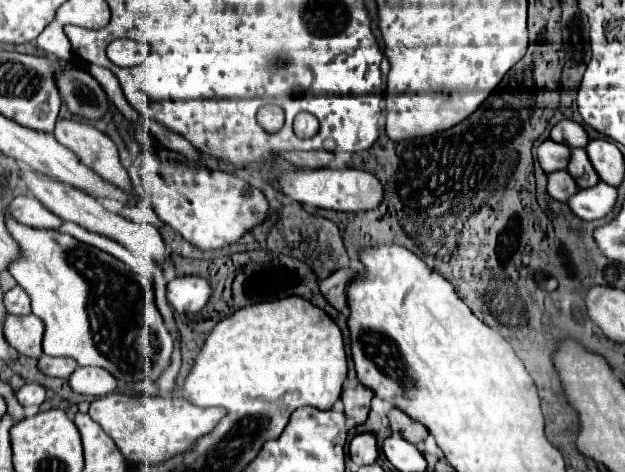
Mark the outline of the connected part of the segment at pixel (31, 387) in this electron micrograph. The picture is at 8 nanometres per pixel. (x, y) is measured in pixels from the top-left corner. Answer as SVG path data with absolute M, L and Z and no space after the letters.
M35 382L23 384L17 390L17 400L19 400L21 406L41 406L43 400L45 400L45 388L35 384Z

